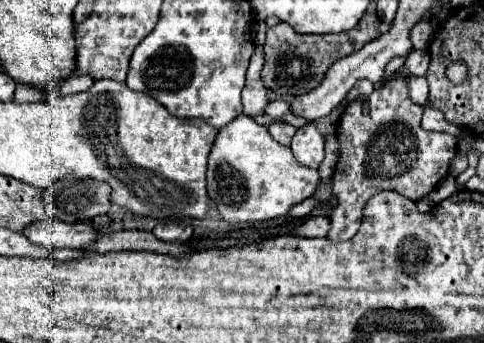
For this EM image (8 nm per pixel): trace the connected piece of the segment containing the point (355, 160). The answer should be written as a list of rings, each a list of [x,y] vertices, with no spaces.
[[[404,75],[386,83],[382,89],[376,89],[368,97],[366,105],[360,101],[354,101],[346,108],[337,130],[338,141],[342,143],[342,161],[346,163],[336,163],[336,171],[332,179],[332,191],[338,197],[338,207],[330,215],[332,227],[326,235],[330,241],[334,243],[348,241],[356,235],[362,223],[362,207],[366,205],[366,199],[370,199],[374,193],[398,191],[400,195],[412,201],[418,201],[422,195],[428,195],[436,187],[436,183],[444,179],[444,175],[448,175],[450,161],[458,151],[458,141],[448,133],[422,129],[420,121],[422,121],[422,107],[410,99],[408,81]]]

